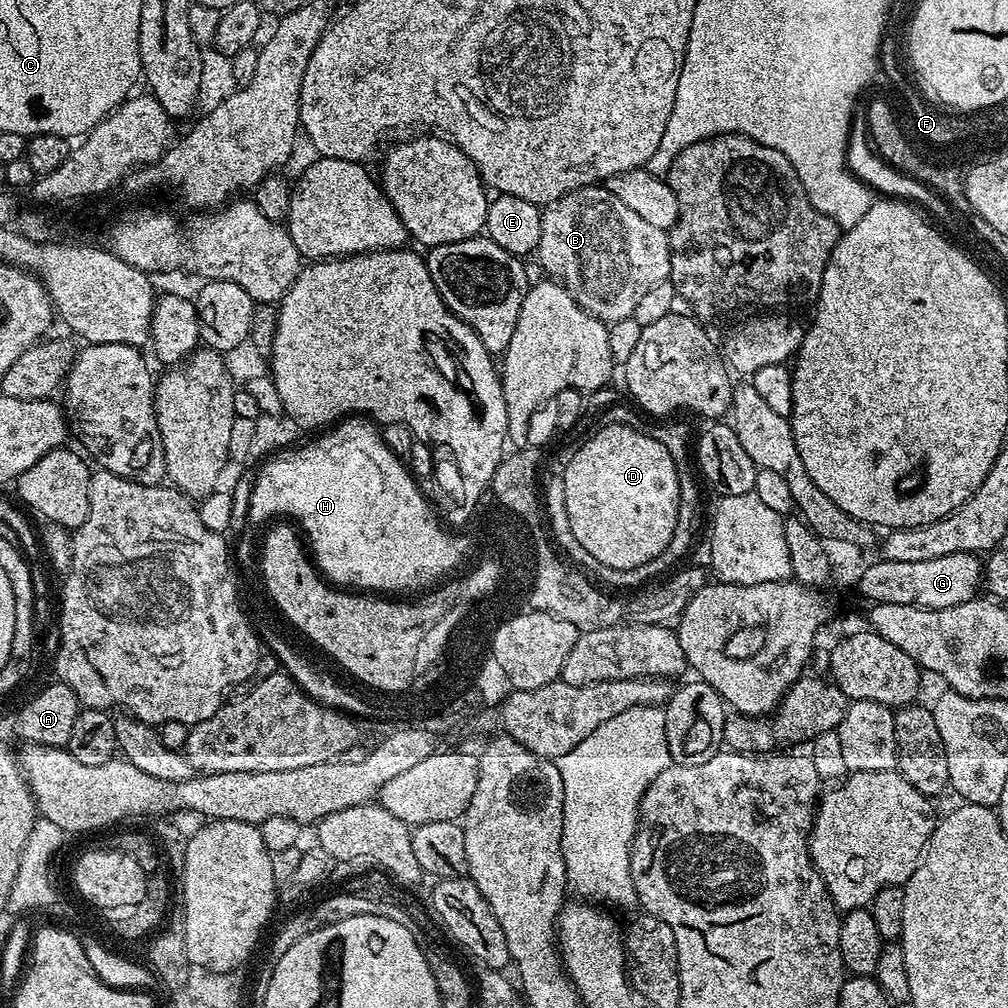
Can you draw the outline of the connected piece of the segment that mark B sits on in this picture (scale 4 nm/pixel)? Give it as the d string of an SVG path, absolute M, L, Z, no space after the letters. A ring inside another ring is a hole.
M593 186L579 188L567 192L562 198L547 205L541 211L542 238L538 242L534 256L540 259L551 279L560 281L591 316L598 317L605 324L613 324L619 320L631 320L634 306L658 282L669 279L672 275L672 246L668 243L668 232L658 226L650 226L630 206L618 202L614 194L608 192L607 187Z

